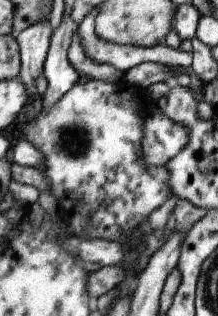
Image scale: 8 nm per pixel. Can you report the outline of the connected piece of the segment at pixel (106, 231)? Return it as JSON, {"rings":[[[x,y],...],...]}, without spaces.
{"rings":[[[123,76],[113,84],[94,79],[83,84],[75,82],[57,102],[45,110],[41,108],[35,118],[26,122],[20,134],[16,134],[43,154],[41,172],[58,206],[68,210],[69,225],[66,226],[69,232],[77,238],[99,238],[120,245],[131,232],[140,230],[147,216],[167,201],[170,192],[169,172],[165,166],[147,166],[139,158],[143,122],[153,112],[154,102],[145,87],[130,84],[125,78]]]}

